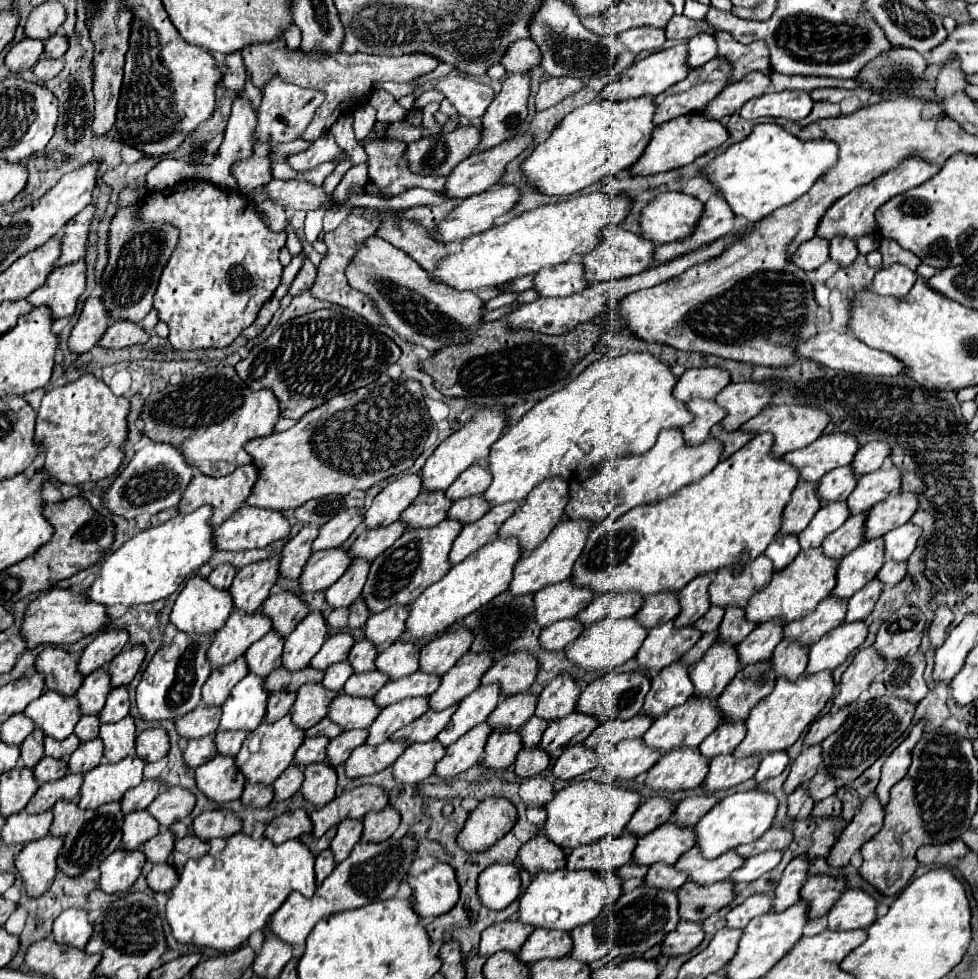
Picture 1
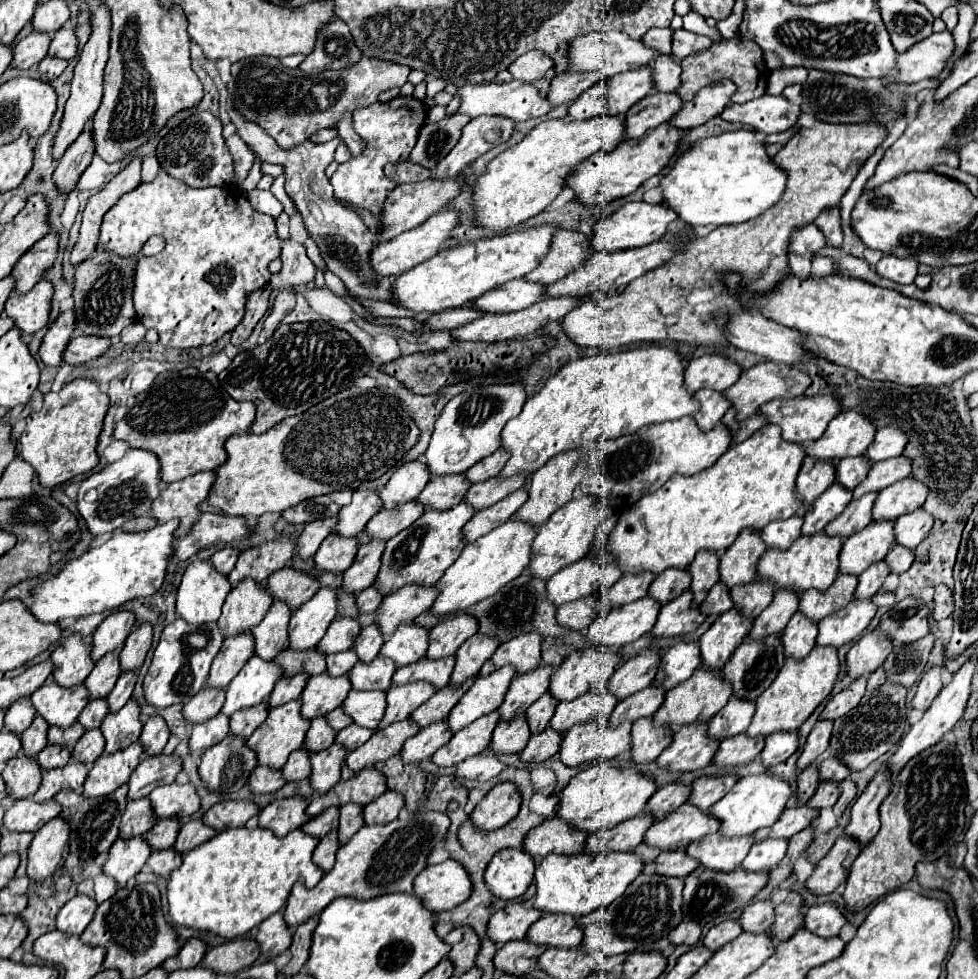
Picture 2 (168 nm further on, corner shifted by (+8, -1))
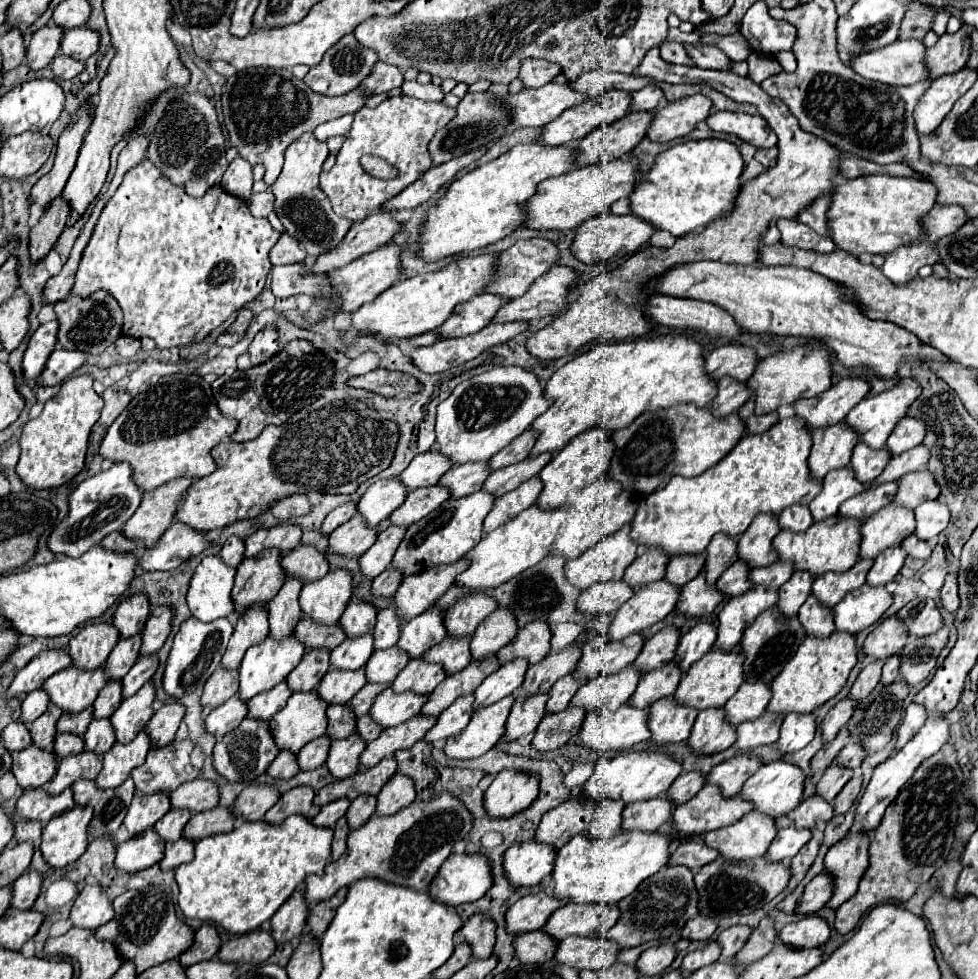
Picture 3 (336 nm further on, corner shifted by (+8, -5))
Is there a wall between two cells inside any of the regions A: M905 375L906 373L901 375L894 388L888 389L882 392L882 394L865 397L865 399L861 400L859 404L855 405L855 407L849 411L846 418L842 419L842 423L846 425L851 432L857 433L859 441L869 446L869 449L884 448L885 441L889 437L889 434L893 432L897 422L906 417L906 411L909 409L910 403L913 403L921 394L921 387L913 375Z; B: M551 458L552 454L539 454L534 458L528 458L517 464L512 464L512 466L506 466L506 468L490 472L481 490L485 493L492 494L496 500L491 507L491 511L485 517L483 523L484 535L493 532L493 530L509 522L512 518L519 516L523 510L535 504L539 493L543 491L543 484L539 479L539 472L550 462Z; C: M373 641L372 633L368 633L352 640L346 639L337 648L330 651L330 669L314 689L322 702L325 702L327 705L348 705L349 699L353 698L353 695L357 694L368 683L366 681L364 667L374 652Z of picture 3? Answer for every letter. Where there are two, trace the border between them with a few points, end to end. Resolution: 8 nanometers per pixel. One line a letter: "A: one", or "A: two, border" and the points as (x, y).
A: one
B: two, border (538, 475), (534, 475), (496, 499)
C: two, border (330, 669), (347, 670), (363, 669)

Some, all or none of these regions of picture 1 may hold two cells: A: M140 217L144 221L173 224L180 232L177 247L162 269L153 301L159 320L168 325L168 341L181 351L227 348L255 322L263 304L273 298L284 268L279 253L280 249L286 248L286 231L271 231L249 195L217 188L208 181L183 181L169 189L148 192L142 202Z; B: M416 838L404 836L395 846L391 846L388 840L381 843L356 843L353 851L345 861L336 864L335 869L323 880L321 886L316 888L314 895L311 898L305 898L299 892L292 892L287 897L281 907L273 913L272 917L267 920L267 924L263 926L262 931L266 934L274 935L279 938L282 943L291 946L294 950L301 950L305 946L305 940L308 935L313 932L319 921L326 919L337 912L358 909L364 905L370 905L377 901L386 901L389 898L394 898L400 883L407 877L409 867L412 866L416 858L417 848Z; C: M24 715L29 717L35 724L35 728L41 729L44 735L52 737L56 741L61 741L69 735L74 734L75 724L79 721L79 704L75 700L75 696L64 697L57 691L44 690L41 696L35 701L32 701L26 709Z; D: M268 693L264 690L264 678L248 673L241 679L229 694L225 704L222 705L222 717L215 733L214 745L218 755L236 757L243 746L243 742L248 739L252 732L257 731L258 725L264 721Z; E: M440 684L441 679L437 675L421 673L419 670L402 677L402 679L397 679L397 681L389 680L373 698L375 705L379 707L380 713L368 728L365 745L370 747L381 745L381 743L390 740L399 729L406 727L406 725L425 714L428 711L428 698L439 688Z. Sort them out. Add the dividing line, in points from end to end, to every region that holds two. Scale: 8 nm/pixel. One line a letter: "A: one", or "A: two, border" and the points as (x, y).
A: one
B: one
C: one
D: two, border (218, 730), (243, 730), (248, 735)
E: two, border (427, 698), (424, 696), (404, 698), (380, 710)

